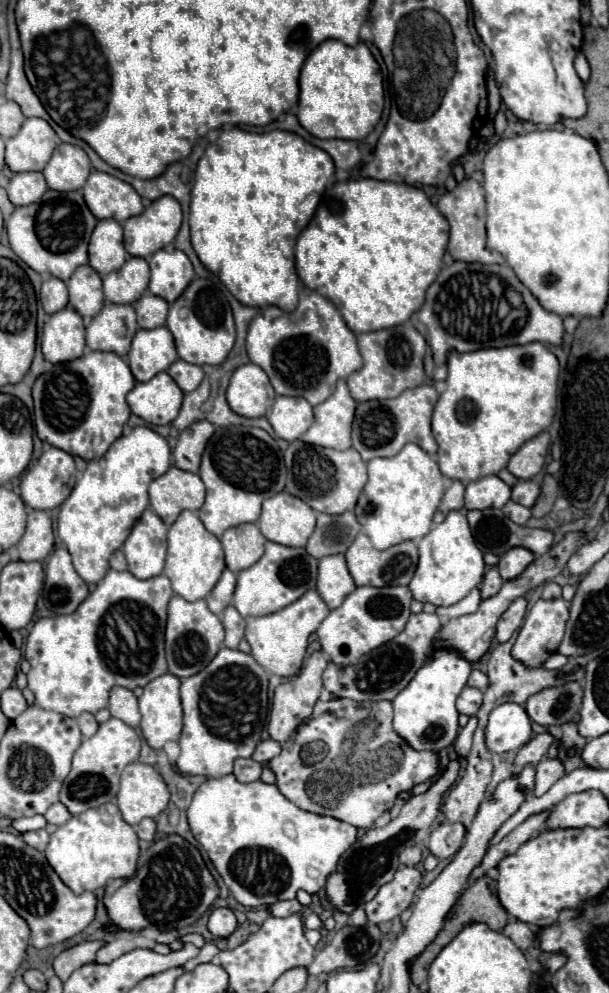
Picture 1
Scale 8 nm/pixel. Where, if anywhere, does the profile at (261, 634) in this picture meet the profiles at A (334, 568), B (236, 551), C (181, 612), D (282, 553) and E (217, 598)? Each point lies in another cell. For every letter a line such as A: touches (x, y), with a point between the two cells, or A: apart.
A: touches (323, 599)
B: apart
C: apart
D: touches (282, 607)
E: apart

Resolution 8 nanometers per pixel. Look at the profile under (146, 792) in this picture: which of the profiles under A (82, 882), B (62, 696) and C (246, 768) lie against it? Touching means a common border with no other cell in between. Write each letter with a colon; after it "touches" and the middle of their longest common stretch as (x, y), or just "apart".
A: touches (124, 819)
B: apart
C: apart

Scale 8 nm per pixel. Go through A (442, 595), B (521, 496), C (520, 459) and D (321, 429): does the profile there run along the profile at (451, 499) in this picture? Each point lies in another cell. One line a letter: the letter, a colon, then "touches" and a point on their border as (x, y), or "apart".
A: touches (447, 515)
B: apart
C: apart
D: apart

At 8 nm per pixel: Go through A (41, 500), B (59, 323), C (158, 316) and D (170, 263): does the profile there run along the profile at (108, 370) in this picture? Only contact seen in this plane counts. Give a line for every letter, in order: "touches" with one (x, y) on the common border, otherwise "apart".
A: touches (60, 449)
B: touches (70, 359)
C: apart
D: apart

